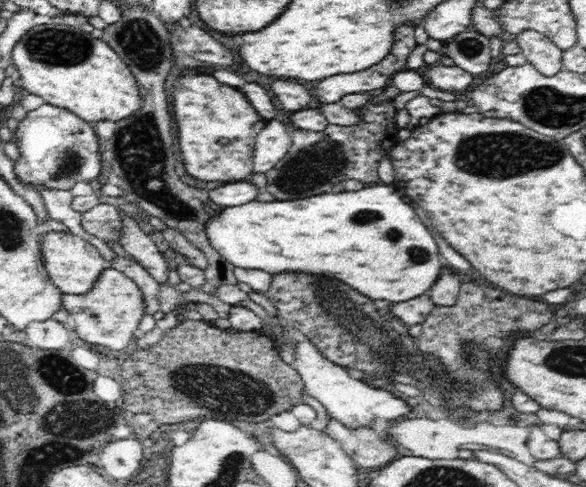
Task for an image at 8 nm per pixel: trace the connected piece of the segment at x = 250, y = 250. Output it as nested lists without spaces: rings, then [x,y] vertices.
[[[372,184],[356,192],[340,194],[322,194],[310,196],[296,202],[274,200],[274,202],[246,202],[240,206],[222,206],[222,212],[212,212],[206,224],[208,242],[218,254],[232,262],[234,268],[264,270],[268,274],[284,272],[312,272],[334,276],[364,296],[372,300],[388,302],[406,302],[410,298],[428,294],[434,282],[442,276],[446,264],[438,256],[438,246],[432,234],[426,230],[426,224],[420,222],[416,210],[402,200],[402,194],[394,186]]]

